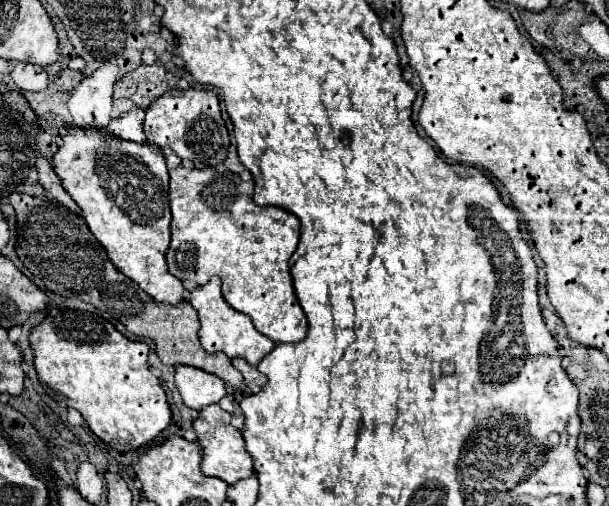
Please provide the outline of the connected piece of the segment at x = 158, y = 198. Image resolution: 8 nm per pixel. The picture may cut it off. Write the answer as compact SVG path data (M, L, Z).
M67 125L65 131L67 133L61 137L63 143L59 145L57 153L53 155L51 165L53 165L53 171L61 177L65 191L81 207L83 219L87 221L89 229L99 239L99 243L105 247L109 259L121 273L133 279L153 299L161 303L177 305L183 299L185 289L181 281L167 271L167 261L165 261L165 251L171 239L171 233L169 233L171 209L169 209L169 197L167 197L169 173L167 173L167 165L165 165L165 157L161 149L149 143L137 145L137 143L119 139L117 135L101 127L85 129L77 125Z

